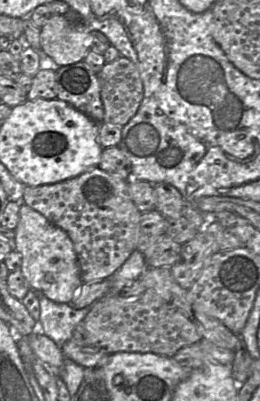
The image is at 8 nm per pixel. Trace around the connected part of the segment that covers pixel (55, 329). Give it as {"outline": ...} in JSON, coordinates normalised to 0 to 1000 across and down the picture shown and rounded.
{"outline":[[[135,728],[154,751],[154,825],[235,868],[277,845],[285,818],[319,803],[346,766],[288,771],[265,756],[212,756],[158,728]]]}

